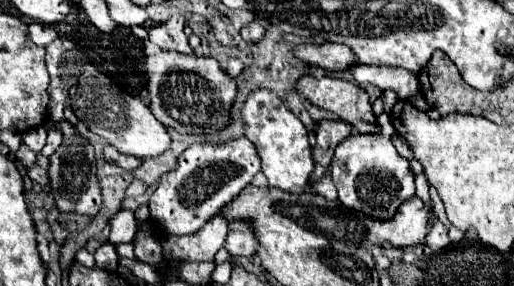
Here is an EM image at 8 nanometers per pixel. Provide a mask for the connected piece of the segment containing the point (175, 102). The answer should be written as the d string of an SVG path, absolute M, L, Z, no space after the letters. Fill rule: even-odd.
M159 52L155 56L145 56L143 64L149 72L147 90L151 96L151 112L161 124L179 134L215 134L229 126L229 110L237 96L237 84L221 70L215 58Z

